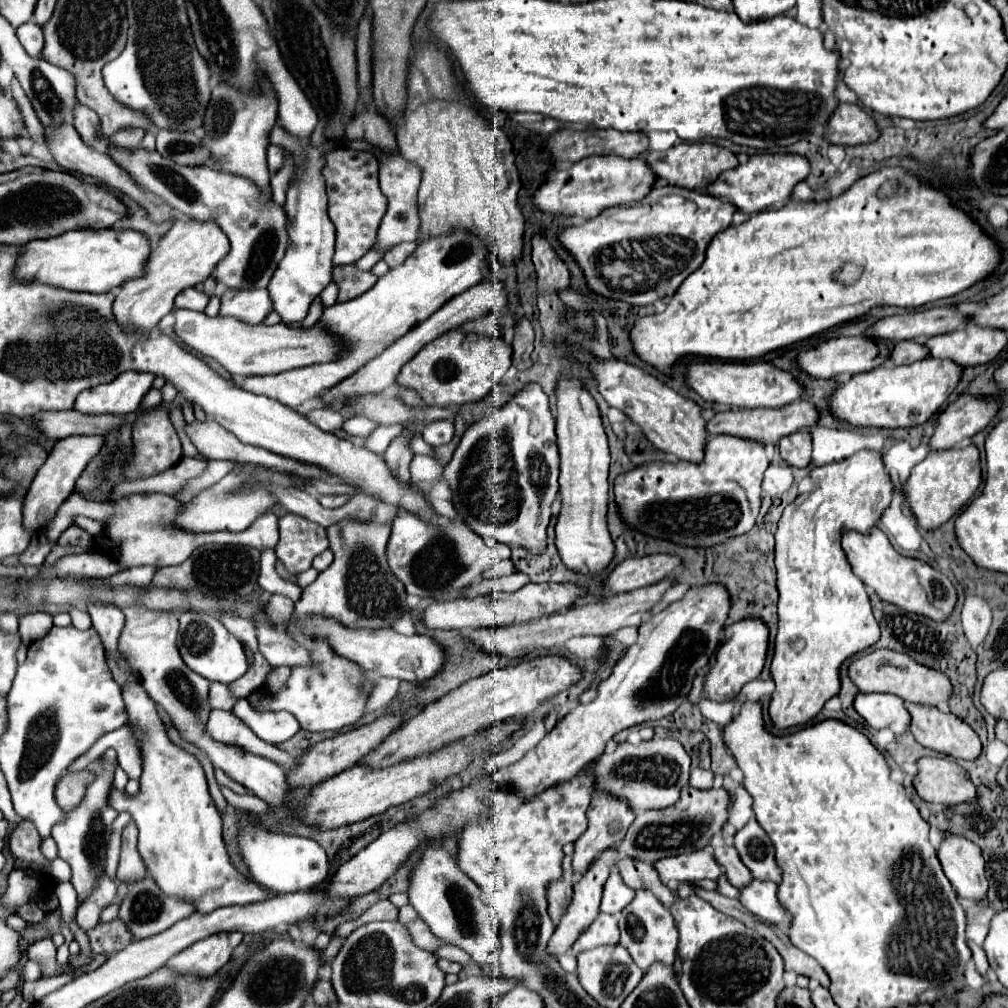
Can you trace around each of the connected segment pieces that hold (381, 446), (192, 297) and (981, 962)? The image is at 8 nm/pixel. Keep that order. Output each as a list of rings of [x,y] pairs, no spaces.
[[[392,424],[392,426],[378,426],[370,436],[368,440],[364,442],[364,446],[368,446],[372,452],[376,454],[382,454],[388,444],[392,442],[392,438],[400,436],[402,434],[402,426],[400,424]]]
[[[186,288],[184,292],[180,292],[180,296],[176,296],[176,306],[178,308],[188,308],[188,310],[204,310],[208,306],[208,296],[204,296],[200,290],[196,288]]]
[[[968,942],[968,946],[971,949],[972,959],[975,962],[977,972],[985,976],[987,973],[987,969],[989,968],[989,963],[988,963],[986,953],[982,948],[976,946],[974,942]]]

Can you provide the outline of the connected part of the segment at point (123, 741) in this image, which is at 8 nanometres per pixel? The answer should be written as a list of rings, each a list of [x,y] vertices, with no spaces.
[[[125,724],[115,731],[105,734],[98,739],[87,753],[81,755],[69,768],[70,771],[84,770],[100,758],[109,748],[117,753],[119,766],[126,772],[129,779],[139,779],[142,773],[142,758],[137,744],[138,734],[134,728]]]

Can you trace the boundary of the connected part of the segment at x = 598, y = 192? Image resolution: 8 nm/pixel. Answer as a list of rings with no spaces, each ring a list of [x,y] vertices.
[[[588,156],[568,170],[550,172],[548,180],[534,194],[534,204],[544,212],[580,216],[590,220],[596,218],[604,208],[644,200],[654,184],[656,176],[652,176],[652,168],[644,164],[644,158],[628,160],[620,156]]]

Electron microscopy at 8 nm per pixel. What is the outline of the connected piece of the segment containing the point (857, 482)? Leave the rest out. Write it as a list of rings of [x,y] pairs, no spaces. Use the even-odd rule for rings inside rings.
[[[858,450],[850,458],[840,462],[830,462],[818,466],[810,472],[812,490],[800,494],[790,506],[784,508],[784,514],[776,528],[776,570],[778,570],[778,634],[772,656],[770,674],[776,682],[776,690],[772,692],[770,702],[770,718],[778,728],[788,728],[794,724],[804,724],[814,718],[820,708],[838,694],[840,690],[840,666],[846,658],[870,648],[880,638],[880,626],[872,614],[868,594],[860,578],[852,574],[852,566],[842,550],[842,534],[844,530],[854,530],[860,534],[868,534],[882,512],[892,502],[892,480],[882,464],[880,450]]]

